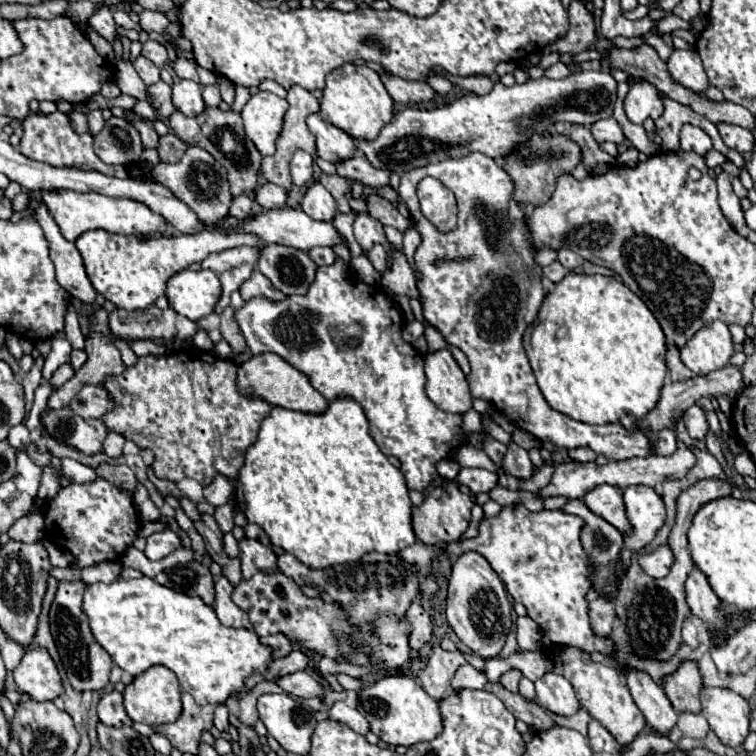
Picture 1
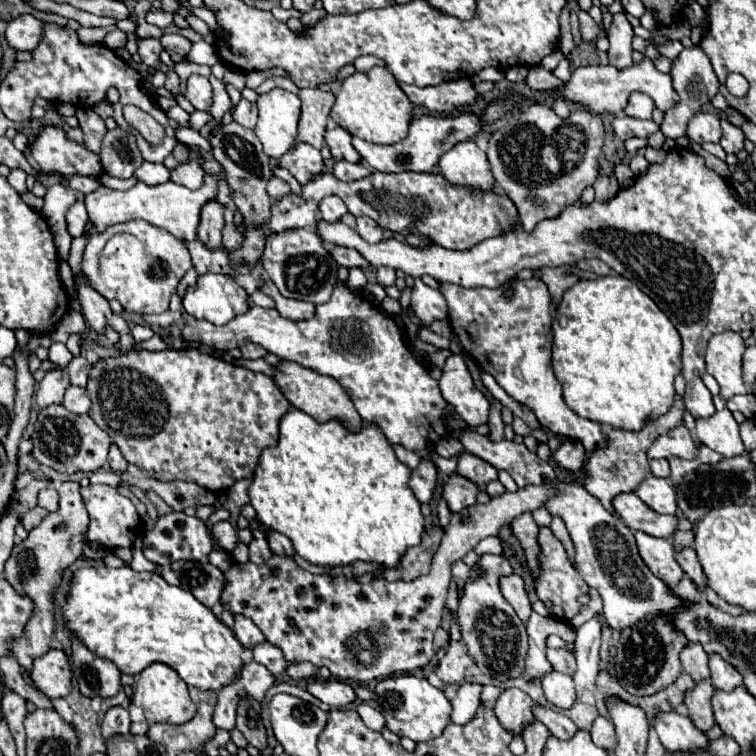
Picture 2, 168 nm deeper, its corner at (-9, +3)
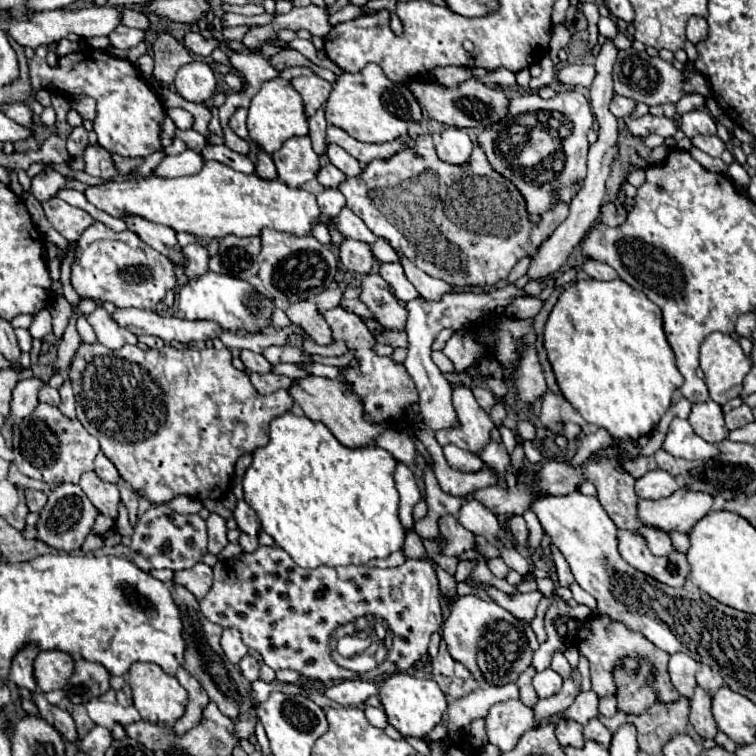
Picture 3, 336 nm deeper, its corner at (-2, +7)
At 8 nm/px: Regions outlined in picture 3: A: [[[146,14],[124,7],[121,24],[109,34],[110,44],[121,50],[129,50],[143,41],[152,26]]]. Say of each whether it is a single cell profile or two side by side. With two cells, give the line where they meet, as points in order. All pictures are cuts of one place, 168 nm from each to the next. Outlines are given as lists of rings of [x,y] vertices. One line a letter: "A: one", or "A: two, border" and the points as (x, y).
A: two, border (121, 24), (134, 28), (146, 32)

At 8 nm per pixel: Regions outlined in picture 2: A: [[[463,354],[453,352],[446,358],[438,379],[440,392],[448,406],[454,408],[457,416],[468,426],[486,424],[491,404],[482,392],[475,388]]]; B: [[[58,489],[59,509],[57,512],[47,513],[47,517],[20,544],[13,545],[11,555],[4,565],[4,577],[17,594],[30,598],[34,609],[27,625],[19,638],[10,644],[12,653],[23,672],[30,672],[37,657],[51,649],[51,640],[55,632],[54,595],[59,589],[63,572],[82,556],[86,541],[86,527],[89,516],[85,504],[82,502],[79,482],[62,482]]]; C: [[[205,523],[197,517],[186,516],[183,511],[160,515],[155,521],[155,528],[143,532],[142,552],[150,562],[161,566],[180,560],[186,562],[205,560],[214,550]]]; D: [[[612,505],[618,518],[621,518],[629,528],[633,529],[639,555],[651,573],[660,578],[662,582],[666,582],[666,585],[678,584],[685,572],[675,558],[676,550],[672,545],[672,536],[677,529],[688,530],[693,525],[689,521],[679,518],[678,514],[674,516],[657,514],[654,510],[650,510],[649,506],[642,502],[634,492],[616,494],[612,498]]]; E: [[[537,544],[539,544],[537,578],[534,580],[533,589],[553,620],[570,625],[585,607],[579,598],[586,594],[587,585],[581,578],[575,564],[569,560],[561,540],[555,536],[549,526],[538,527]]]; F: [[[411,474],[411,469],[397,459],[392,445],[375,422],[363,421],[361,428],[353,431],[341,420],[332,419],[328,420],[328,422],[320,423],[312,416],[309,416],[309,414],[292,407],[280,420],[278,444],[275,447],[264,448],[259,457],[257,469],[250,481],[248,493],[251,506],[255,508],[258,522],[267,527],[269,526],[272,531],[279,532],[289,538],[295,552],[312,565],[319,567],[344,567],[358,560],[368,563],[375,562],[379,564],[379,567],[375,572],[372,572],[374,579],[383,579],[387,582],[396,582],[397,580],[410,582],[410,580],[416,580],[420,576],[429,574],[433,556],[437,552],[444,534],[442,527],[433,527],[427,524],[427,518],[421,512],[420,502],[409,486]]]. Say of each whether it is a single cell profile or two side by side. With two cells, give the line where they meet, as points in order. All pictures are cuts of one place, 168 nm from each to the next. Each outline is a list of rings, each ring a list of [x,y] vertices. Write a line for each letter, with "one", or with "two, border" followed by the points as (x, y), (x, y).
A: one
B: one
C: one
D: two, border (634, 531), (644, 531), (651, 535), (666, 537), (671, 541)
E: one
F: two, border (427, 524), (423, 533), (423, 539), (418, 546), (410, 547), (394, 565), (379, 564)

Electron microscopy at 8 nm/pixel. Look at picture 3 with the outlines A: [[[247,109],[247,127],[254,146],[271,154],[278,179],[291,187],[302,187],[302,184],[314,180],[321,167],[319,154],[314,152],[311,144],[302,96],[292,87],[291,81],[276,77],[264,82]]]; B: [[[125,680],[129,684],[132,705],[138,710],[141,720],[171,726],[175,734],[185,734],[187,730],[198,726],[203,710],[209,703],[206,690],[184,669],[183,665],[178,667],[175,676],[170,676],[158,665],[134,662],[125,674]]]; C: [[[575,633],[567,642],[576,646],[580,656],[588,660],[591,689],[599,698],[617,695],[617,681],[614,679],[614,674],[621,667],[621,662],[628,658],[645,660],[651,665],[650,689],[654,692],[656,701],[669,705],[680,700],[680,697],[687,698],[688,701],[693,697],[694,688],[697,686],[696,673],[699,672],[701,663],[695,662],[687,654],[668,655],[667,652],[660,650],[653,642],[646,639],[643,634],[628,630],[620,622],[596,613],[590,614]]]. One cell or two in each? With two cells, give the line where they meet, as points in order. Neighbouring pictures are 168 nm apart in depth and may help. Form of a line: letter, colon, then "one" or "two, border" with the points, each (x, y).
A: two, border (308, 135), (291, 135), (271, 155)
B: two, border (175, 676), (179, 684), (187, 692), (187, 702), (184, 706), (184, 712), (171, 727)
C: two, border (670, 655), (667, 672), (673, 687), (681, 696)

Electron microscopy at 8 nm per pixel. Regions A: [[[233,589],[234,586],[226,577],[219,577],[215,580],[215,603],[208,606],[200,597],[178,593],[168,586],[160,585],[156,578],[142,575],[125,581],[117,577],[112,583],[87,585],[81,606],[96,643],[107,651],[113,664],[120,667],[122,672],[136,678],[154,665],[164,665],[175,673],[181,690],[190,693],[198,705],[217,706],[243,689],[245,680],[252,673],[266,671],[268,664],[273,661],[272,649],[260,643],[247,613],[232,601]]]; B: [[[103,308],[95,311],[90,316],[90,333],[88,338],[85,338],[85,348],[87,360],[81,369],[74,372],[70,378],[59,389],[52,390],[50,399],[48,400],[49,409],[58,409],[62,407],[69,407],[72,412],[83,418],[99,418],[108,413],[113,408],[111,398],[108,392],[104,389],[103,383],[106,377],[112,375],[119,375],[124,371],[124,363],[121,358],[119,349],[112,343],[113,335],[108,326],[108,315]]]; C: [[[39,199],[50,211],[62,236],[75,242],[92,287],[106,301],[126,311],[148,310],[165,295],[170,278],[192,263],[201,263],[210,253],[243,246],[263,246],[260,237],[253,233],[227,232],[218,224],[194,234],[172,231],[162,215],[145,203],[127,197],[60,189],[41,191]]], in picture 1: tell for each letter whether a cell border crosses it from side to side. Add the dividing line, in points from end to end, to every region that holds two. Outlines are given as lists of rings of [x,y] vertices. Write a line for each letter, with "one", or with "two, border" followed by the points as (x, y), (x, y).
A: two, border (213, 606), (215, 615), (224, 625), (252, 630)
B: two, border (102, 386), (99, 384), (85, 384), (72, 397), (68, 405)
C: two, border (171, 231), (138, 235), (95, 228), (83, 232), (74, 241)

